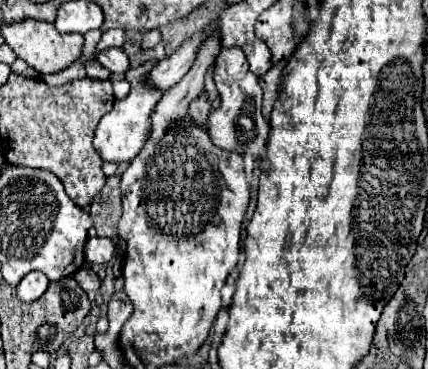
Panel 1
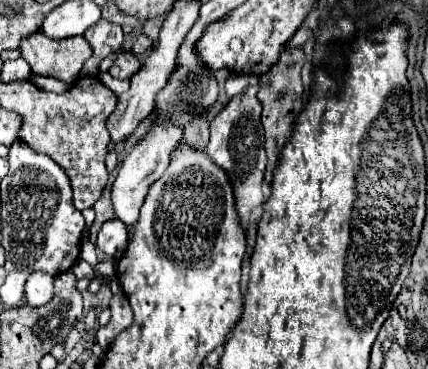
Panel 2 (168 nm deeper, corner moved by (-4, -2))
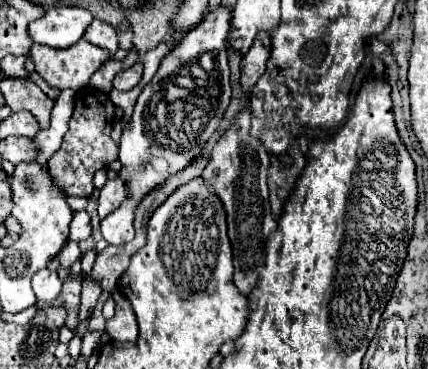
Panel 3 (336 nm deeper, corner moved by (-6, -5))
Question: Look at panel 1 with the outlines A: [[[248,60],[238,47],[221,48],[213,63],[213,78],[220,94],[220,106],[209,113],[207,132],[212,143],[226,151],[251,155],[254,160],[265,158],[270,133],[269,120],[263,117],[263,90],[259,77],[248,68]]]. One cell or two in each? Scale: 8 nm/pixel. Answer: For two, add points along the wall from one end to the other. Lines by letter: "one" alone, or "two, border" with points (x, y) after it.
A: one

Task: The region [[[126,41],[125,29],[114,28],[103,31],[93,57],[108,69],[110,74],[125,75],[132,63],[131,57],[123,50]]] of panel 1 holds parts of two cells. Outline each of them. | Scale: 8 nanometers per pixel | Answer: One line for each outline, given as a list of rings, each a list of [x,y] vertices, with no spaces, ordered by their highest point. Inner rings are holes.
[[[114,28],[103,31],[100,41],[96,45],[93,57],[95,58],[101,51],[105,51],[105,49],[111,49],[112,47],[123,48],[126,41],[125,29]]]
[[[112,47],[111,49],[105,49],[101,51],[99,55],[95,57],[103,67],[110,71],[110,74],[125,75],[131,68],[131,57],[129,57],[123,48]]]

